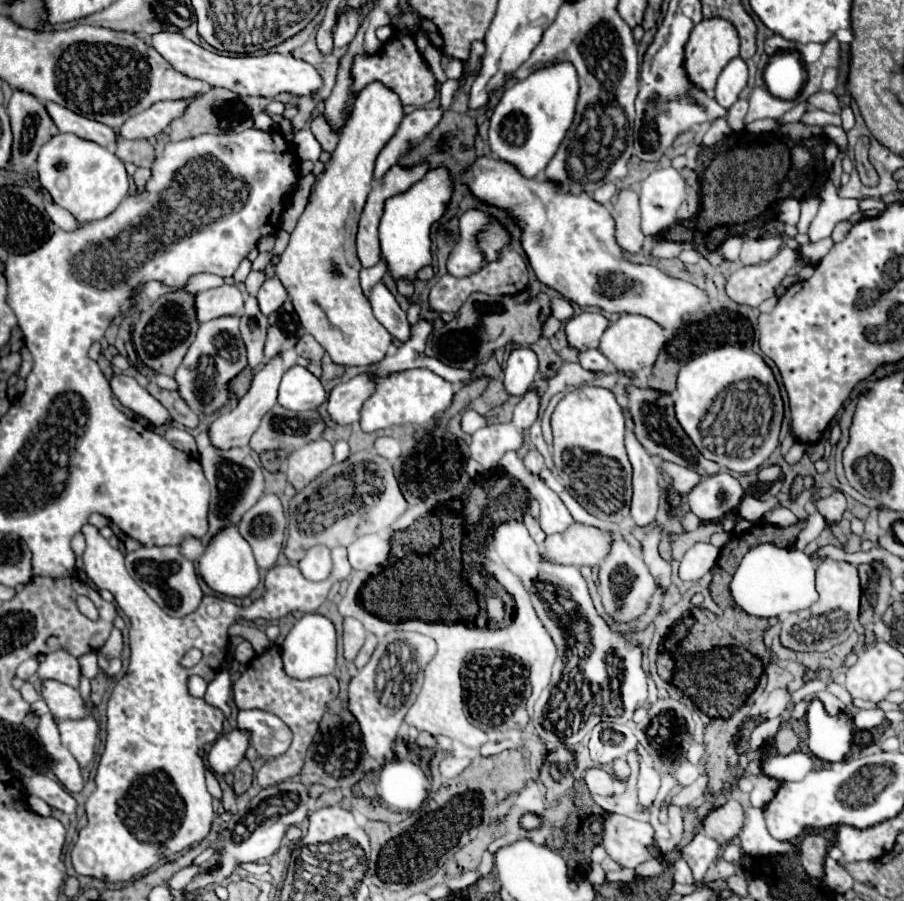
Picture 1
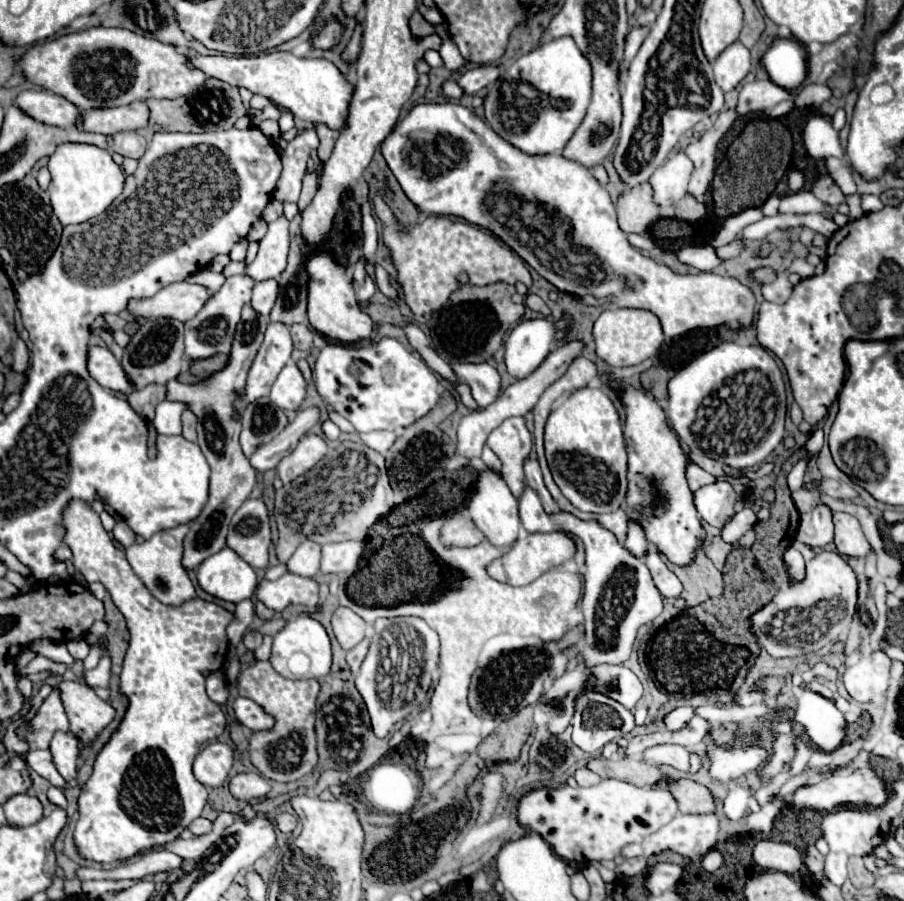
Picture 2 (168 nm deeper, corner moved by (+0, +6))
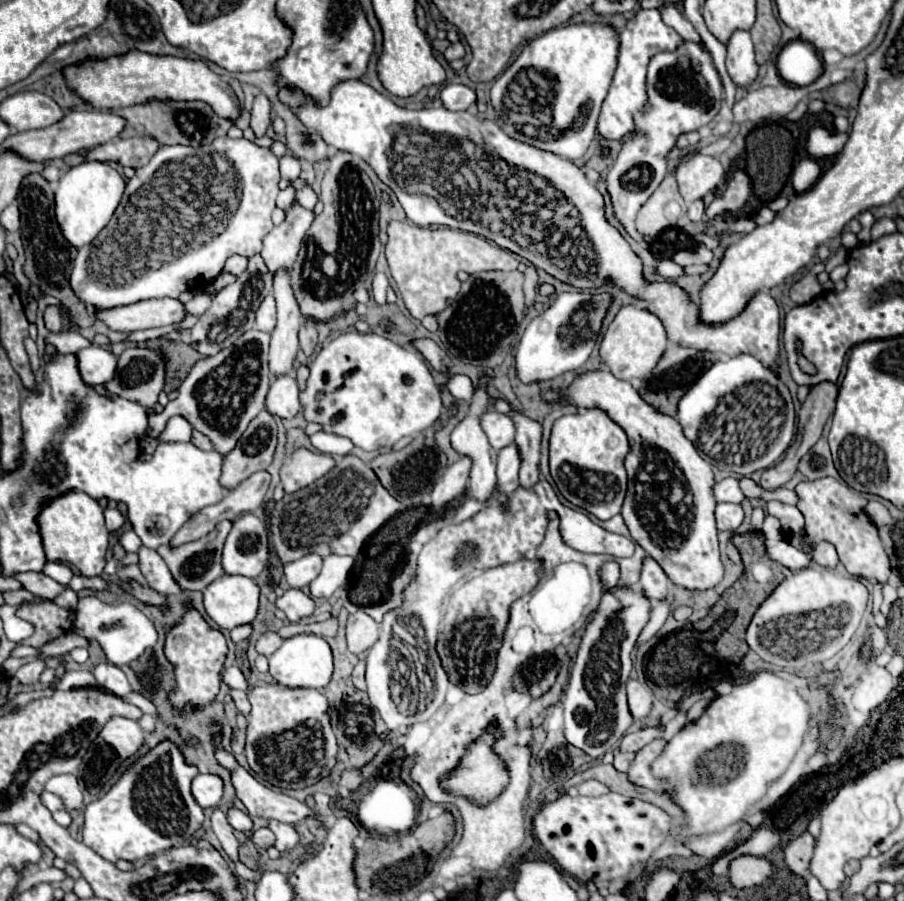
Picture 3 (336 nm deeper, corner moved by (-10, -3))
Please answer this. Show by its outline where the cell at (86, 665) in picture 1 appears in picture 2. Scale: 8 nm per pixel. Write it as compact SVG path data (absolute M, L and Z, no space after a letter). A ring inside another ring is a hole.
M80 639L80 641L68 641L68 651L70 651L70 655L74 659L86 659L90 647L88 647L88 643L84 639Z

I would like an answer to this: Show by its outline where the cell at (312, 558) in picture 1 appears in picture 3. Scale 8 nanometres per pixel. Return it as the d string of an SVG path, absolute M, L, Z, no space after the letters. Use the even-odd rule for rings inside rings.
M306 554L300 560L284 564L284 576L290 588L308 586L322 570L322 558L318 554Z

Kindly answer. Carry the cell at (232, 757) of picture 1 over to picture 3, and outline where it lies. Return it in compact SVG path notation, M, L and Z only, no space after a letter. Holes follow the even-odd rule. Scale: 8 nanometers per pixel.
M198 774L192 780L192 794L198 806L206 808L216 808L220 798L222 798L222 780L212 774Z

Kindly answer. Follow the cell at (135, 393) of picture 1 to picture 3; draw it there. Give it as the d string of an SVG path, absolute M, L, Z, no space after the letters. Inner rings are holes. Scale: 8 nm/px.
M88 346L76 352L78 370L86 384L106 384L116 370L116 356L100 346Z

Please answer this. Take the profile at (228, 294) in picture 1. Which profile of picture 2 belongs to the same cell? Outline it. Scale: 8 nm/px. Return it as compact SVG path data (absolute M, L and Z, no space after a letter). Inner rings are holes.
M172 283L150 299L130 301L128 311L136 317L172 317L178 321L190 321L208 301L212 293L204 285L196 283Z

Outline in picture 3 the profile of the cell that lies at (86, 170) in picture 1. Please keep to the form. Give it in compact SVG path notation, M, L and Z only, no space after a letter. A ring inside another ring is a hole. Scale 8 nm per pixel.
M84 162L72 166L62 174L56 186L54 204L56 204L56 222L62 230L62 236L74 246L82 248L90 244L98 232L108 224L112 218L122 194L124 194L124 180L122 176L104 162Z

